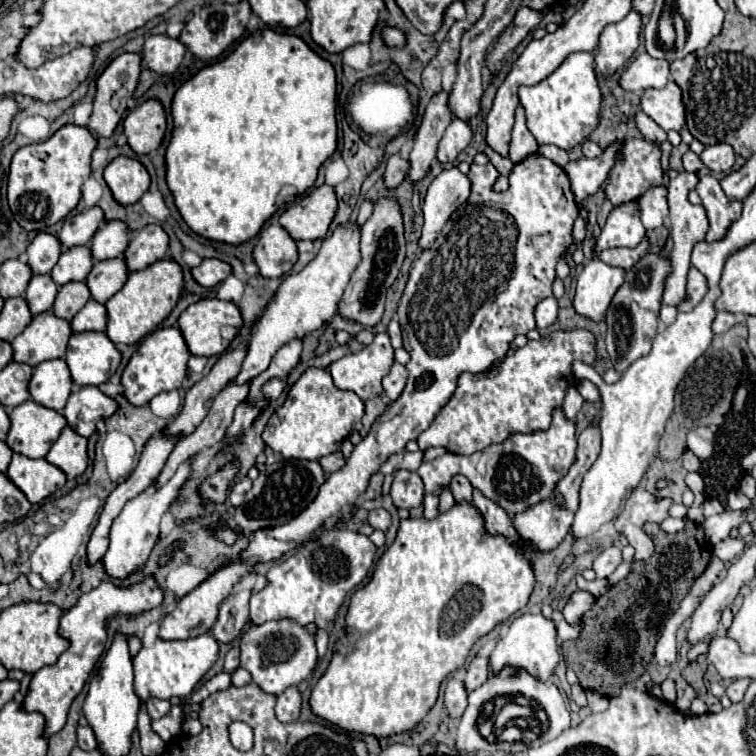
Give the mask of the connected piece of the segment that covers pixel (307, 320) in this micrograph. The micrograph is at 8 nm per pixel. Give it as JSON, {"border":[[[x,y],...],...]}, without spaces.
{"border":[[[339,226],[329,238],[323,238],[323,246],[319,254],[297,274],[289,274],[283,278],[281,286],[277,288],[273,300],[267,304],[263,316],[257,320],[253,336],[249,340],[247,356],[241,364],[239,374],[231,380],[233,384],[247,384],[265,372],[275,358],[277,350],[295,338],[303,338],[313,330],[319,330],[327,320],[335,316],[337,302],[349,282],[351,272],[359,264],[359,226],[355,226],[353,236],[345,236],[345,228]]]}

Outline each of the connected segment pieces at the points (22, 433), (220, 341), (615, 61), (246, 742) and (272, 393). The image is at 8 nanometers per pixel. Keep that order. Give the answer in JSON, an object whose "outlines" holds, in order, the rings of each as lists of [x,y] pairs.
{"outlines":[[[[27,400],[9,412],[11,430],[7,444],[13,452],[29,458],[45,458],[53,442],[59,438],[67,420],[61,412]]],[[[203,298],[195,304],[191,304],[179,318],[179,330],[189,346],[189,352],[191,354],[197,354],[197,356],[217,356],[217,354],[223,354],[231,340],[227,340],[221,332],[223,326],[235,326],[235,328],[241,328],[243,326],[243,316],[241,316],[241,310],[237,308],[235,302],[229,302],[229,300],[219,300],[219,298]]],[[[631,10],[621,22],[609,24],[595,50],[595,66],[603,76],[613,74],[621,68],[637,50],[639,46],[639,32],[641,32],[641,14]]],[[[239,720],[231,722],[229,724],[229,740],[241,752],[251,750],[253,748],[253,730],[251,730],[251,726],[247,726],[245,722],[239,722]]],[[[271,380],[271,382],[267,382],[267,384],[263,386],[263,394],[265,394],[269,400],[275,400],[275,398],[279,398],[279,394],[283,392],[283,388],[285,388],[285,380]]]]}

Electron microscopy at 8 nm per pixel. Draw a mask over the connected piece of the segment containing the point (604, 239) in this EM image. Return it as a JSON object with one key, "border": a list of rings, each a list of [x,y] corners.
{"border":[[[627,202],[621,206],[615,206],[609,214],[599,238],[593,246],[593,258],[599,256],[599,252],[613,248],[613,246],[637,246],[643,236],[645,228],[639,220],[639,204]]]}

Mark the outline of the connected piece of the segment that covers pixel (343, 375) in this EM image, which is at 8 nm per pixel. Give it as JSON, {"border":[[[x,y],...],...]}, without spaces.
{"border":[[[387,332],[377,334],[375,340],[361,352],[347,354],[329,366],[333,382],[341,390],[355,392],[361,400],[371,400],[375,396],[385,400],[385,390],[381,380],[389,374],[393,364],[393,348]]]}

